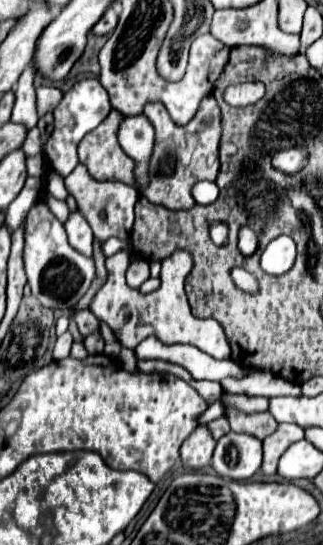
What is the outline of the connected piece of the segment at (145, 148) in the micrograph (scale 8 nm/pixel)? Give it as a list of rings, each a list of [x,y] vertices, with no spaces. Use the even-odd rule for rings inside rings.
[[[144,114],[126,116],[118,132],[118,142],[126,154],[136,160],[136,182],[148,186],[148,162],[154,148],[154,128],[148,118]]]

